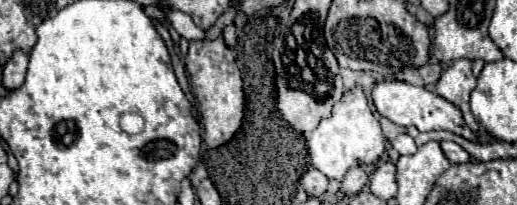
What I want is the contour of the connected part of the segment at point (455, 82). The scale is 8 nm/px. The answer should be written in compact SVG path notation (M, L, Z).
M456 60L452 62L440 76L438 84L436 84L436 94L446 98L448 102L456 104L466 120L466 124L472 128L472 132L480 132L480 126L478 122L474 120L470 108L468 108L468 98L470 98L470 92L476 88L476 78L472 76L472 70L470 70L472 62L470 60Z

